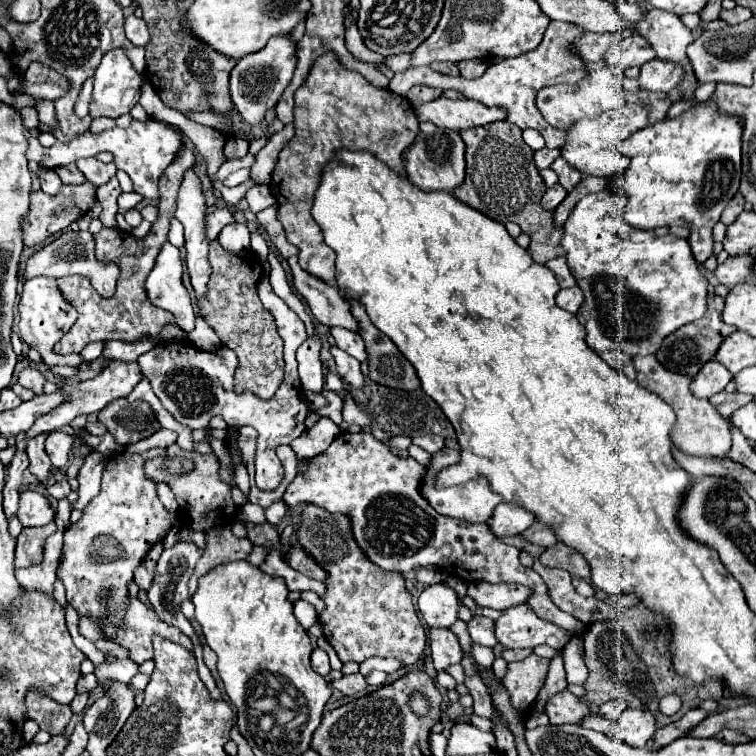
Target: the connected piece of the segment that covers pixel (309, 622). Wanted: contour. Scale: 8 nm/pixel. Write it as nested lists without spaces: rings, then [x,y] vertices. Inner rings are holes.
[[[302,599],[294,603],[294,615],[296,615],[296,619],[302,623],[304,629],[310,629],[310,627],[318,621],[316,609],[314,609],[310,603],[304,603]]]

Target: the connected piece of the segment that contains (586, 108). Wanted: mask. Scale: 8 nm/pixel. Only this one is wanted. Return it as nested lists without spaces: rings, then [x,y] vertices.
[[[606,65],[600,69],[600,73],[590,73],[586,75],[586,79],[582,79],[580,83],[576,85],[570,85],[570,83],[564,83],[564,85],[552,85],[552,87],[546,87],[538,93],[538,99],[536,99],[536,105],[542,113],[542,117],[556,129],[566,129],[570,127],[572,123],[576,123],[578,119],[584,119],[584,117],[594,117],[598,113],[604,113],[604,111],[610,111],[610,109],[616,109],[622,105],[626,93],[622,91],[622,79],[624,79],[624,69],[622,67],[612,67],[612,65]]]

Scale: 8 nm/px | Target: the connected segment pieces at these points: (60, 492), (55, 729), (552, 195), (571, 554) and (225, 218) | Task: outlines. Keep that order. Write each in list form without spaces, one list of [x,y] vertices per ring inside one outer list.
[[[68,481],[54,483],[54,485],[50,485],[50,487],[48,487],[48,493],[50,493],[50,497],[54,497],[56,501],[60,501],[60,499],[66,499],[70,491],[72,491],[72,487],[68,485]]]
[[[30,691],[26,697],[26,707],[30,717],[38,723],[42,731],[48,731],[50,735],[60,735],[64,733],[66,725],[70,723],[72,711],[68,705],[60,705],[52,701],[46,695],[40,695],[36,691]]]
[[[556,183],[554,187],[550,187],[546,193],[544,193],[544,197],[542,197],[542,207],[546,209],[546,211],[554,211],[560,203],[562,203],[562,199],[566,197],[568,193],[566,191],[562,191],[562,187]]]
[[[554,543],[548,549],[544,549],[544,553],[540,555],[540,563],[546,567],[566,569],[572,577],[590,579],[590,567],[584,561],[584,557],[572,547],[566,547],[564,543]]]
[[[222,207],[222,209],[216,209],[208,215],[208,239],[216,239],[222,231],[222,227],[226,227],[228,223],[234,223],[234,209],[232,207]]]

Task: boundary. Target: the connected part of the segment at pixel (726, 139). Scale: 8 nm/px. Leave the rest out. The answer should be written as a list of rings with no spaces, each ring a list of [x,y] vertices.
[[[700,103],[696,109],[684,111],[676,119],[666,119],[662,123],[636,131],[630,139],[620,143],[620,152],[630,159],[628,169],[620,173],[620,179],[614,179],[610,183],[612,191],[622,191],[628,197],[624,211],[626,221],[632,227],[644,231],[666,225],[688,225],[694,259],[698,263],[704,263],[712,255],[712,227],[720,221],[726,203],[736,195],[740,185],[740,139],[742,125],[738,123],[738,119],[718,113],[716,107],[710,107],[708,103]]]

